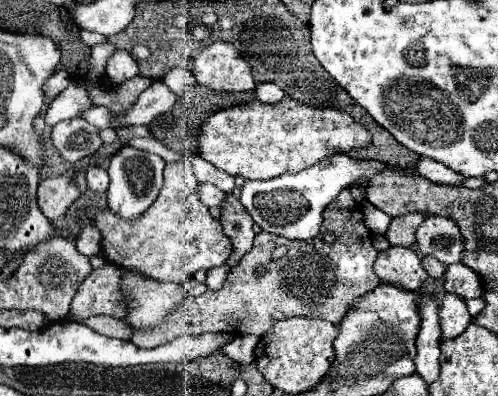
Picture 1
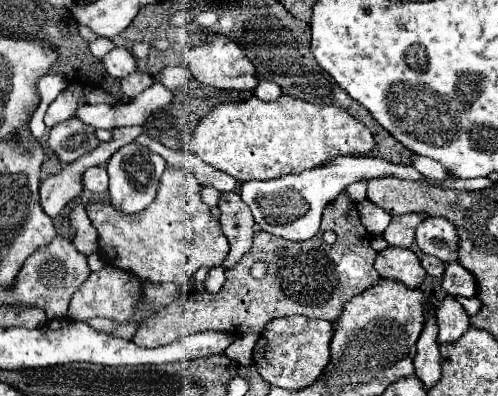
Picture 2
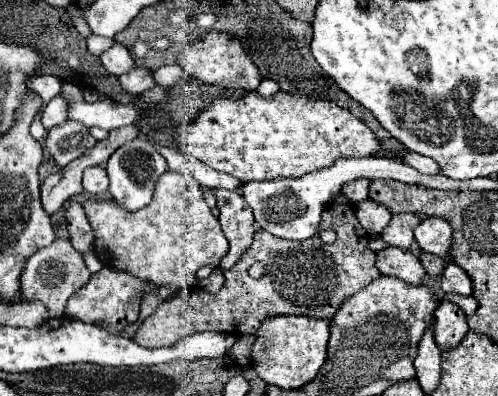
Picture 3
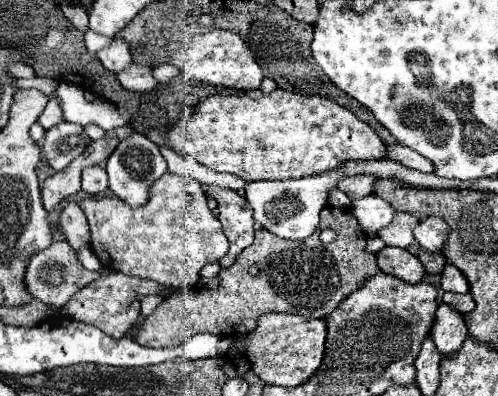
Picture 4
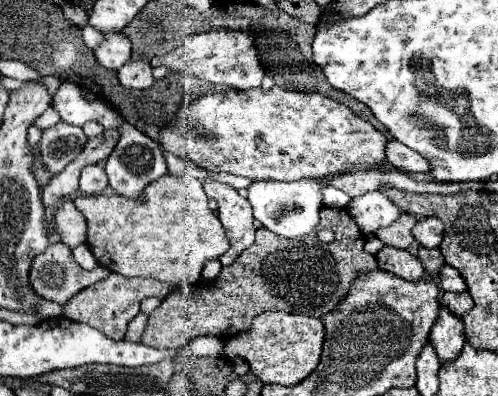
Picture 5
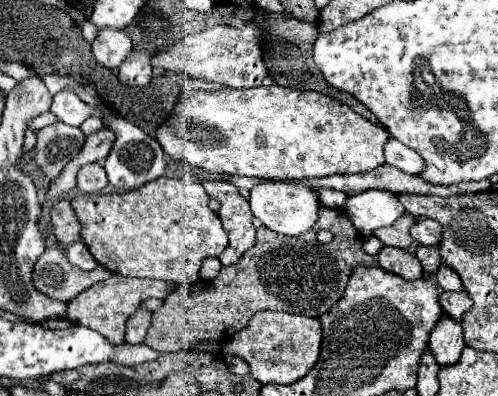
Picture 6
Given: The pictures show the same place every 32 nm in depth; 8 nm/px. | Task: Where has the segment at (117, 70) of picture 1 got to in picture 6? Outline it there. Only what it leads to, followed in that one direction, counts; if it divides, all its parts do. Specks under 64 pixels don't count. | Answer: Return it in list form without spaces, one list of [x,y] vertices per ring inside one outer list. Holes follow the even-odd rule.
[[[98,28],[98,34],[92,42],[94,58],[106,68],[118,68],[124,60],[124,54],[132,50],[132,40],[124,30],[116,28]]]

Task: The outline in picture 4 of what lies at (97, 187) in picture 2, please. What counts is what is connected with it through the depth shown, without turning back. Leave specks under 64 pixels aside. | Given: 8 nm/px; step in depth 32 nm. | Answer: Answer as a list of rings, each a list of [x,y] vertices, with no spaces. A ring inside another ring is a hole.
[[[90,166],[90,168],[84,168],[82,172],[82,190],[86,194],[100,194],[108,188],[108,176],[104,172],[102,166]]]

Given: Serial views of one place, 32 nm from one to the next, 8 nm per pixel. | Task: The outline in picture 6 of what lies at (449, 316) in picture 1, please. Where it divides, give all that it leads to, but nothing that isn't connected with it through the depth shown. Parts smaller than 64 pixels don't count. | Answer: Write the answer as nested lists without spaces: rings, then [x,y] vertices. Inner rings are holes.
[[[444,314],[430,334],[430,354],[436,358],[438,366],[452,366],[460,360],[464,346],[462,326]]]

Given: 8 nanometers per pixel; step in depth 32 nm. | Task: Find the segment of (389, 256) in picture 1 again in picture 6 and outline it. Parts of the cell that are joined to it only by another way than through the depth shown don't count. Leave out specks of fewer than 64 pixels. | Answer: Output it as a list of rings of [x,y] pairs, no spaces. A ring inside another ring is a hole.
[[[384,246],[378,254],[376,254],[376,264],[380,268],[386,268],[392,274],[398,274],[402,278],[414,280],[422,276],[422,264],[420,260],[410,254],[408,250],[402,248],[394,248],[394,246]]]

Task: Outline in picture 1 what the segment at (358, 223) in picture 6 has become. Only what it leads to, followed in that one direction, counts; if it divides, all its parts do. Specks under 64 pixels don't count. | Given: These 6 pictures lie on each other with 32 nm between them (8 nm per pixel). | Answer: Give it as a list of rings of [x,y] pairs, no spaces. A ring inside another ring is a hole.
[[[364,200],[364,224],[372,234],[384,234],[390,224],[390,216]]]

